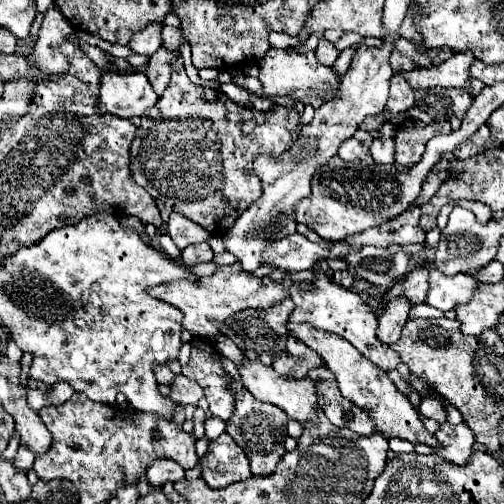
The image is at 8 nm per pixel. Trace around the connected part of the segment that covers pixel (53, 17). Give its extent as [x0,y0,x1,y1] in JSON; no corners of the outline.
[29,6,73,74]

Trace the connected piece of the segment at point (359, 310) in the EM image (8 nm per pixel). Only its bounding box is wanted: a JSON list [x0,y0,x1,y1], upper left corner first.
[289,262,399,370]

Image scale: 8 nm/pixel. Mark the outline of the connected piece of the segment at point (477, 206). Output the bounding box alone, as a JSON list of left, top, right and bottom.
[461,200,491,222]

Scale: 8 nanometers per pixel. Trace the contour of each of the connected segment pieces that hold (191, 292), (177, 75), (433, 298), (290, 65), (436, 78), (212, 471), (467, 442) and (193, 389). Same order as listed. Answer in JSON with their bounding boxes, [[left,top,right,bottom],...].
[[147,264,303,338],[129,52,299,236],[423,262,479,312],[255,48,339,108],[401,52,475,88],[199,434,253,490],[415,422,475,466],[167,374,203,406]]

